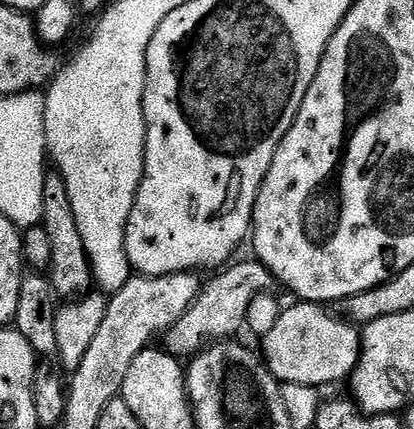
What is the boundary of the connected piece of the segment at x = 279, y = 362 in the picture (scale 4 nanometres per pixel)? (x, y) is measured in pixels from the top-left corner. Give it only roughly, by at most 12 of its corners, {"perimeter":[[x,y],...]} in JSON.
{"perimeter":[[319,303],[282,310],[262,338],[280,383],[346,382],[361,333]]}

